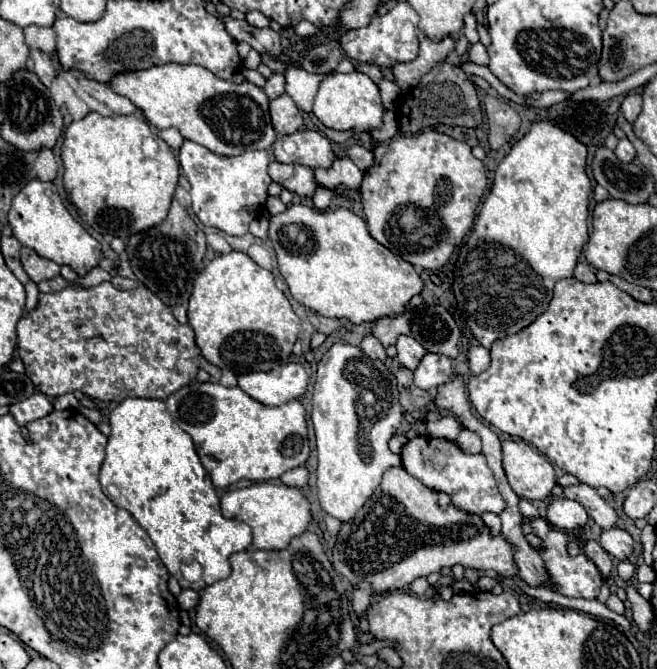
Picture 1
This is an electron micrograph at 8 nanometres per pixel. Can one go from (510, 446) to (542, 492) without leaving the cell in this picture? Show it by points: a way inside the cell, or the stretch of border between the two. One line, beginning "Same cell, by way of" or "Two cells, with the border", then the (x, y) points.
Same cell, by way of (526, 468)

